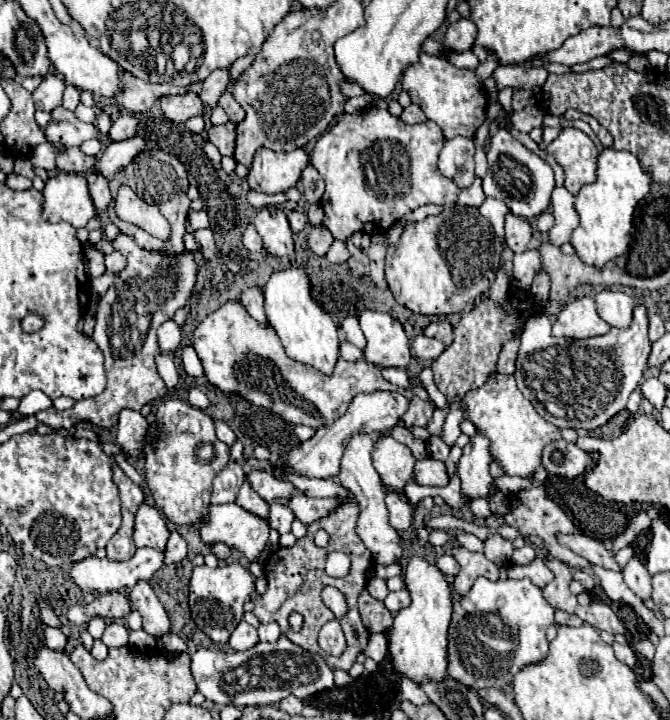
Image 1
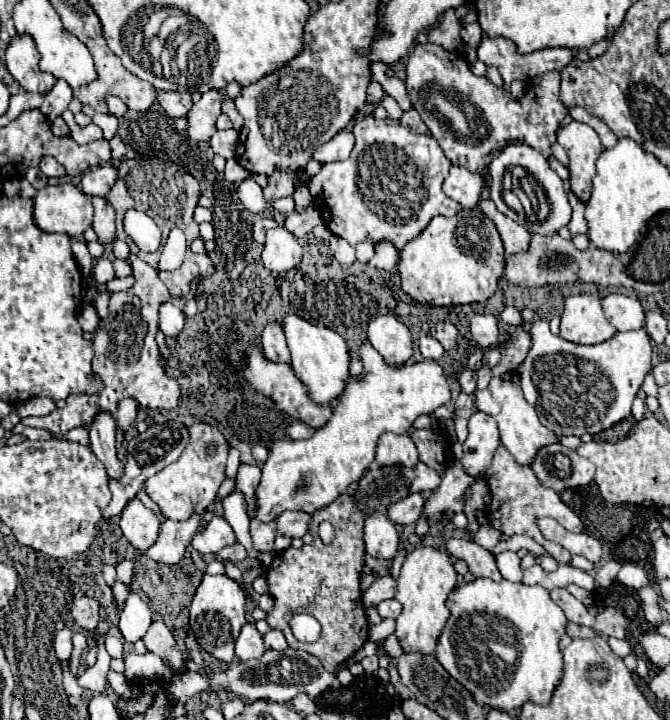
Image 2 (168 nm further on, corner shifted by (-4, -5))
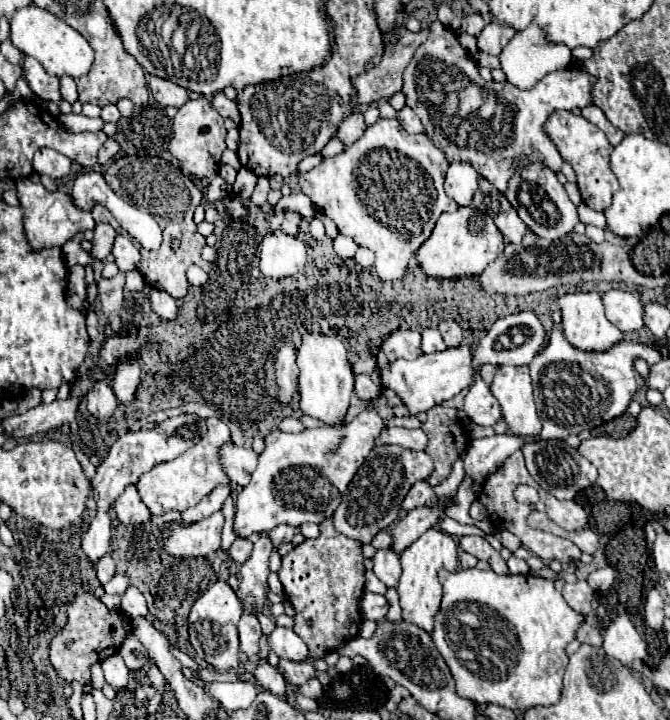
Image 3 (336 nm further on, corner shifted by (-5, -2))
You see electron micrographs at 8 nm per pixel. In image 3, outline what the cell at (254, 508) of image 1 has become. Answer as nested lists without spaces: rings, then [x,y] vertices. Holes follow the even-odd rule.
[[[261,534],[261,538],[255,542],[251,558],[241,566],[241,582],[237,596],[245,606],[245,612],[255,614],[263,612],[269,584],[269,554],[273,552],[273,544],[269,542],[269,534]]]

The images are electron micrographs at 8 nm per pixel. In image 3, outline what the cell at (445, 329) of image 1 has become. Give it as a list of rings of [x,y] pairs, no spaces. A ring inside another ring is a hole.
[[[443,320],[443,322],[439,324],[439,332],[441,332],[441,336],[443,336],[443,340],[445,340],[445,344],[447,344],[449,348],[459,346],[459,344],[463,342],[463,330],[461,330],[459,324],[453,322],[453,320]]]

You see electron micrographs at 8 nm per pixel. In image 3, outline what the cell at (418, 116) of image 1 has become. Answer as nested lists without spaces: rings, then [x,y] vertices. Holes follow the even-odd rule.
[[[405,106],[405,108],[401,108],[401,110],[397,112],[397,120],[401,122],[401,126],[403,126],[409,134],[419,134],[419,132],[425,130],[423,124],[421,124],[421,120],[417,118],[417,114],[415,114],[409,106]]]

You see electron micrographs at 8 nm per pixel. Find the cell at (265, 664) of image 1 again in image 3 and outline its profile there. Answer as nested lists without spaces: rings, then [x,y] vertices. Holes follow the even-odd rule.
[[[309,658],[309,662],[299,662],[299,664],[297,662],[281,662],[279,672],[283,672],[285,680],[291,682],[293,686],[301,686],[309,678],[313,678],[313,674],[317,674],[311,658]]]

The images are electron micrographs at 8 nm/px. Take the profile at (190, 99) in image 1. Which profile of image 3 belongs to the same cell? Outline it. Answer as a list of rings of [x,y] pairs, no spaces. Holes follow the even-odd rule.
[[[147,74],[147,86],[151,90],[151,94],[155,96],[155,100],[161,104],[161,106],[175,106],[175,108],[181,108],[187,100],[189,100],[189,92],[165,78],[159,78],[159,76],[153,76],[153,74]]]

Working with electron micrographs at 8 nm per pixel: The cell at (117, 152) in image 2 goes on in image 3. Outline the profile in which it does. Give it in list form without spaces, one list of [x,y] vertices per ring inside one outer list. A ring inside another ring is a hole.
[[[107,138],[107,142],[101,146],[101,150],[99,150],[99,156],[97,156],[97,162],[101,164],[101,166],[105,166],[105,164],[109,164],[109,160],[115,156],[119,152],[119,144],[113,140],[113,138]]]

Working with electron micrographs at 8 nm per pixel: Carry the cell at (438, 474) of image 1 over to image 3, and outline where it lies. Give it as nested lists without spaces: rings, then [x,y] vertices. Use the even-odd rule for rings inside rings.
[[[397,444],[373,446],[367,460],[361,464],[357,474],[349,482],[343,502],[333,514],[335,528],[341,534],[359,540],[361,544],[369,544],[379,530],[389,528],[397,520],[395,516],[399,514],[401,502],[409,492],[409,488],[419,480],[427,480],[431,472],[433,472],[433,460],[425,452],[407,450]]]

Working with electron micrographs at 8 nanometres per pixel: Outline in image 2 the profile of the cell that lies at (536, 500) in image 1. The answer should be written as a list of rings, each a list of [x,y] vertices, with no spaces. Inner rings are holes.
[[[500,445],[496,455],[494,455],[494,461],[492,465],[488,467],[486,471],[486,481],[490,485],[490,491],[492,491],[492,503],[488,507],[488,517],[490,517],[490,523],[506,533],[506,535],[514,535],[514,533],[520,533],[520,535],[528,535],[532,537],[534,541],[538,541],[540,545],[546,547],[546,551],[558,561],[558,563],[570,563],[570,553],[560,547],[558,543],[552,543],[548,539],[542,537],[540,529],[536,527],[536,521],[538,517],[552,517],[556,519],[564,529],[572,531],[572,533],[582,533],[584,531],[584,523],[580,521],[580,517],[562,503],[562,499],[556,495],[556,491],[544,487],[540,483],[540,479],[532,473],[530,467],[520,467],[516,465],[514,457]]]

